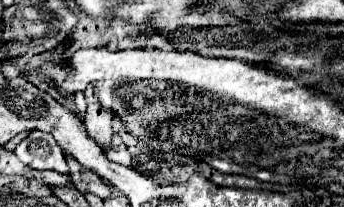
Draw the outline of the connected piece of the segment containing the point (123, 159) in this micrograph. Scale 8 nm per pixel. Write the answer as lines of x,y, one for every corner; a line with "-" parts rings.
115,133
112,138
111,146
109,148
101,148
101,150
105,152
109,160
133,168
131,153
122,143
122,140
117,133

